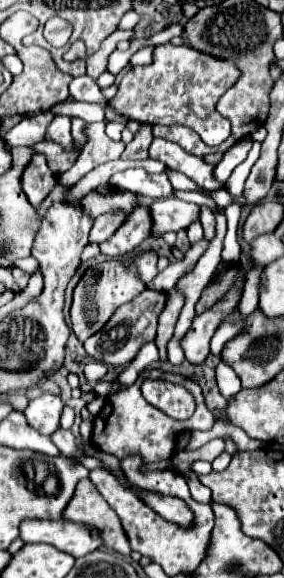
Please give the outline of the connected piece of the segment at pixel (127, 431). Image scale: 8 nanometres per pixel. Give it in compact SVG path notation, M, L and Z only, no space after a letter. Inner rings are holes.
M144 369L136 383L130 385L130 387L122 387L118 391L114 391L112 395L108 395L106 399L108 403L104 405L104 409L94 417L94 435L92 435L92 443L104 451L104 453L110 453L110 455L116 455L116 457L126 457L128 453L140 453L144 457L146 463L154 463L154 461L166 461L174 455L174 447L176 447L176 439L182 431L196 431L196 430L208 430L212 428L214 423L214 415L208 411L206 403L204 403L204 395L202 395L202 389L198 383L194 383L192 379L184 377L184 375L178 375L178 373L168 373L168 371L162 371L162 369ZM146 379L168 379L172 383L178 383L178 385L184 385L188 391L192 391L194 399L196 399L196 411L190 419L186 421L176 421L168 415L164 415L162 411L158 411L156 407L152 407L140 393L140 385L146 381Z

